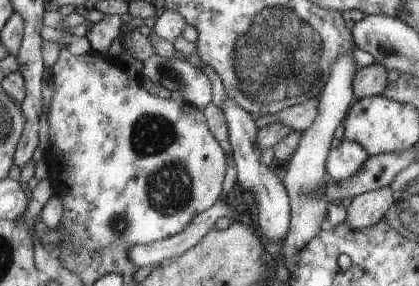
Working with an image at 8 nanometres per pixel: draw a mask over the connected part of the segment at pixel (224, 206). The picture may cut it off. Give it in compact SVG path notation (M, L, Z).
M221 198L203 214L197 214L197 217L193 218L191 224L180 234L157 238L150 244L131 247L129 249L129 260L133 260L135 266L144 267L160 264L163 260L181 256L188 249L197 245L205 237L205 234L214 228L218 218L226 217L232 221L241 214L243 214L242 211L233 209L227 199Z

